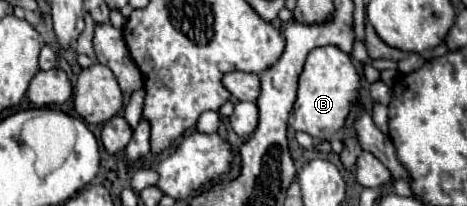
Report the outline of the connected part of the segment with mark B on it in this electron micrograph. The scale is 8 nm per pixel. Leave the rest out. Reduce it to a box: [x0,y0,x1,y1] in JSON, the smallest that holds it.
[290,46,360,138]

